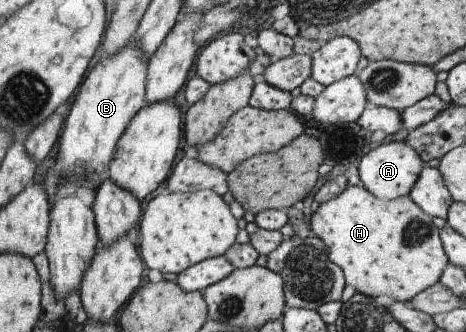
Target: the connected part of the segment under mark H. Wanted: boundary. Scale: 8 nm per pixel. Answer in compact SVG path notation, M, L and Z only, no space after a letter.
M362 185L349 186L337 197L321 203L312 215L310 226L314 235L327 246L328 259L343 269L346 284L353 285L359 293L373 299L387 295L396 302L412 300L439 282L449 263L440 238L440 229L410 196L383 200L369 193Z

